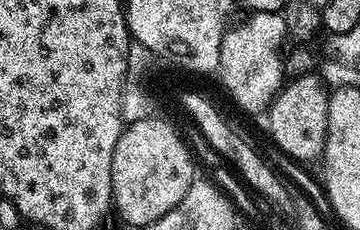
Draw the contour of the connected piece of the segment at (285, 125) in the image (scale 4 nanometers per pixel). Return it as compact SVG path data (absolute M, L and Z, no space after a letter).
M310 72L301 78L291 79L281 86L279 93L267 107L268 130L272 133L272 142L281 151L281 155L308 164L311 158L319 159L324 152L324 129L328 119L329 91Z

